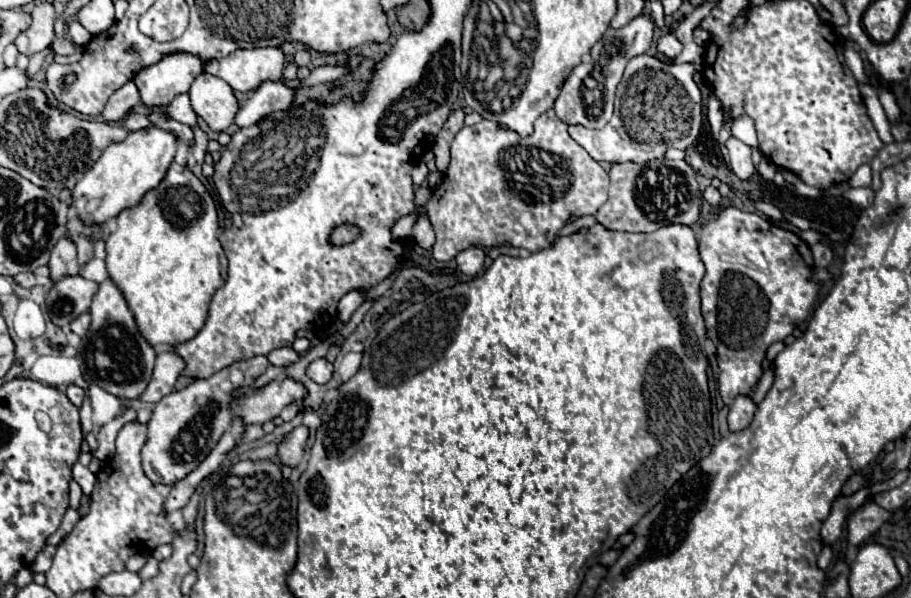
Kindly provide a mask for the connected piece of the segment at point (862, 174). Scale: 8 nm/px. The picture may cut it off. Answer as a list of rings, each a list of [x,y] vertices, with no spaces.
[[[862,165],[854,175],[852,179],[848,181],[850,187],[868,187],[870,185],[870,165]]]

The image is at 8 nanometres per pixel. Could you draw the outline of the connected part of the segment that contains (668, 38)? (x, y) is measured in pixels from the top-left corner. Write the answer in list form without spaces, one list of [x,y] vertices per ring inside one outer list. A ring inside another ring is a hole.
[[[668,31],[668,33],[660,35],[660,53],[664,53],[670,59],[674,59],[676,55],[680,55],[680,51],[682,51],[682,43],[676,39],[674,33]]]

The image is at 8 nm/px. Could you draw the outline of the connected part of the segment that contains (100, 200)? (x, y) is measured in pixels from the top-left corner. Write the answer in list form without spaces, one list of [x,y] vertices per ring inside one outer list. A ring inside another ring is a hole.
[[[156,125],[148,129],[130,131],[124,141],[108,145],[102,157],[84,173],[72,191],[74,205],[84,223],[104,223],[116,217],[120,211],[134,207],[142,195],[154,189],[166,175],[174,161],[180,139],[172,131],[164,131]]]

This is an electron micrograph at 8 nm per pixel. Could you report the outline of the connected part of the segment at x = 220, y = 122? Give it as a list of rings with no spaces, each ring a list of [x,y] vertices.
[[[200,73],[194,79],[188,95],[196,115],[200,115],[212,131],[226,131],[226,127],[234,123],[238,101],[232,87],[226,81],[220,81],[220,77]]]

